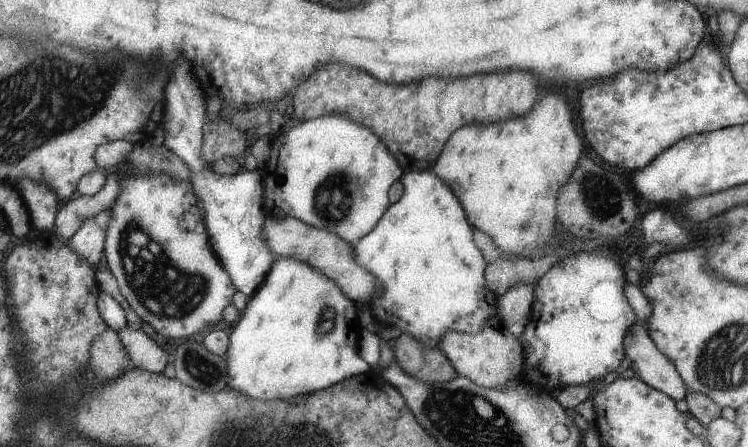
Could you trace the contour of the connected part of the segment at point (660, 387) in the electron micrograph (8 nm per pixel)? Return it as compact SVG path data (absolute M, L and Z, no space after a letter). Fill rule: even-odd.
M635 323L628 329L628 332L624 336L624 349L625 358L631 360L629 368L634 370L641 382L653 387L655 390L661 391L663 394L668 394L669 398L672 398L674 401L685 398L688 392L687 384L680 377L675 364L664 354L661 354L660 349L653 342L643 324L639 325L639 323Z

